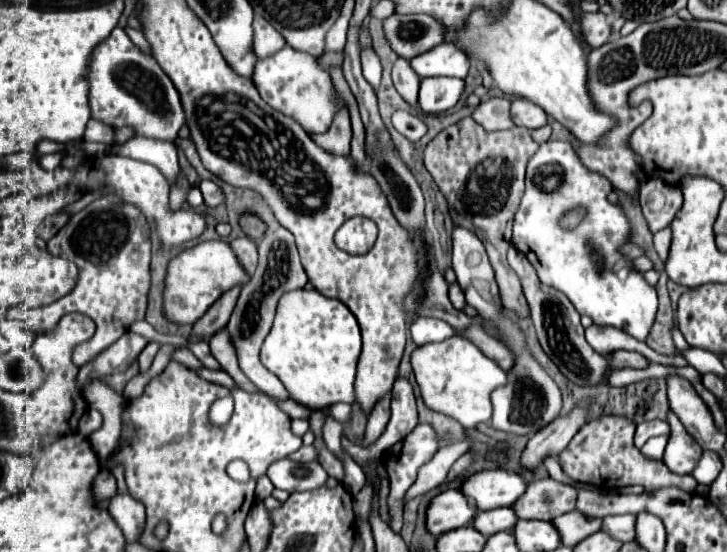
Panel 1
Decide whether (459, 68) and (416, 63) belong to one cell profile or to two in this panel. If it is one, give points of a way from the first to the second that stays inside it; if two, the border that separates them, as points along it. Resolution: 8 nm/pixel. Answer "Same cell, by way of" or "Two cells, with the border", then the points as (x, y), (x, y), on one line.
Same cell, by way of (431, 69)

